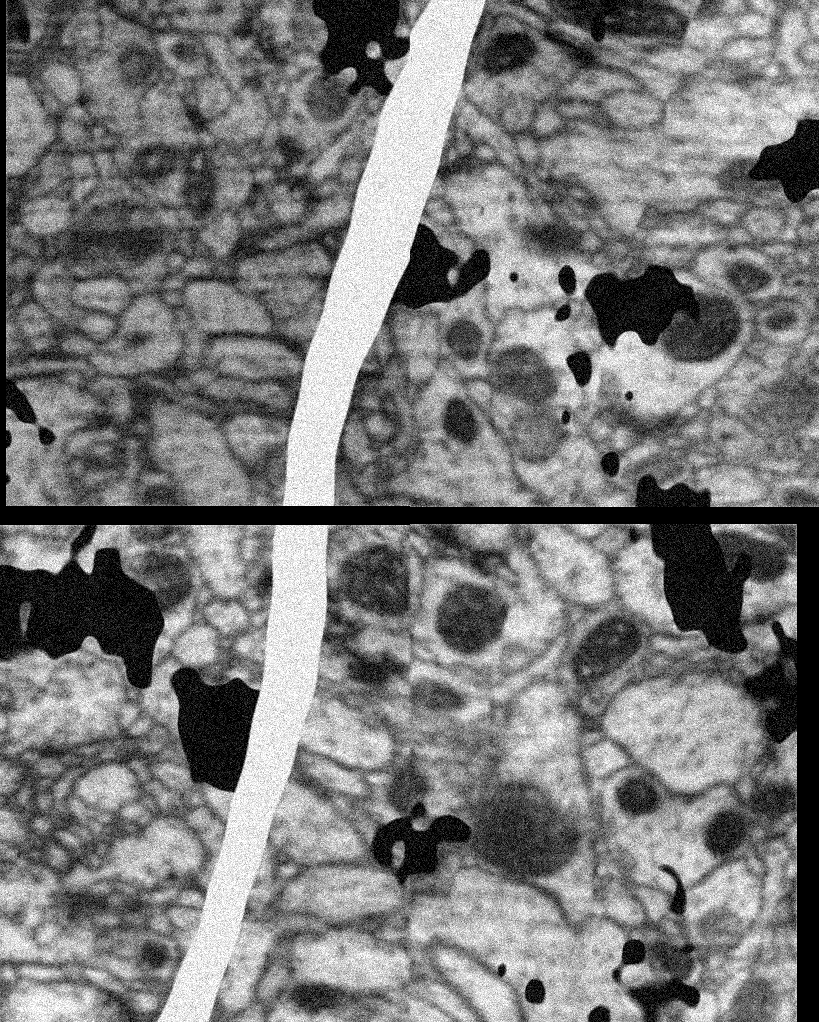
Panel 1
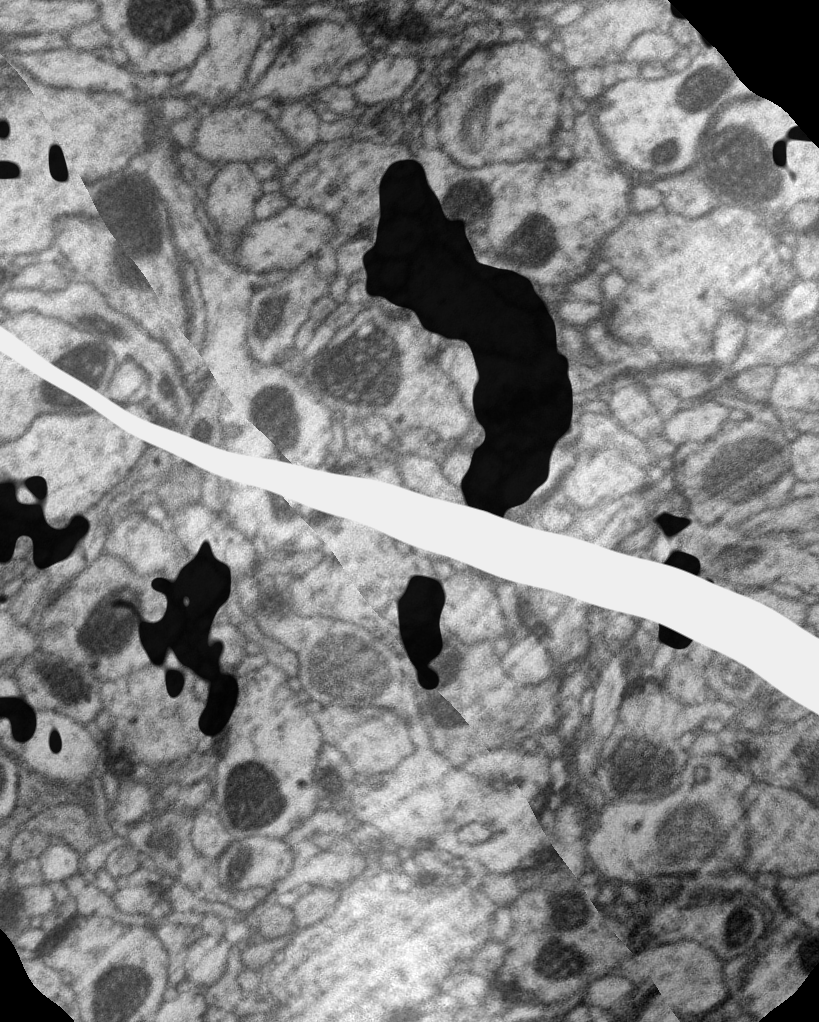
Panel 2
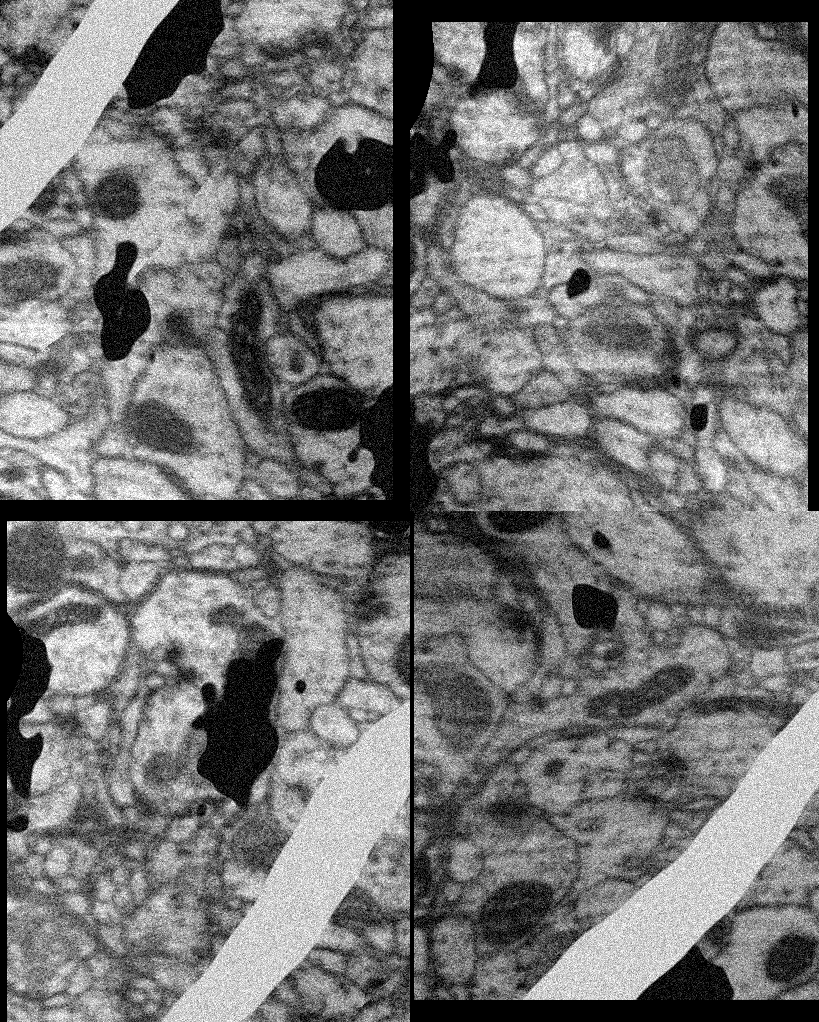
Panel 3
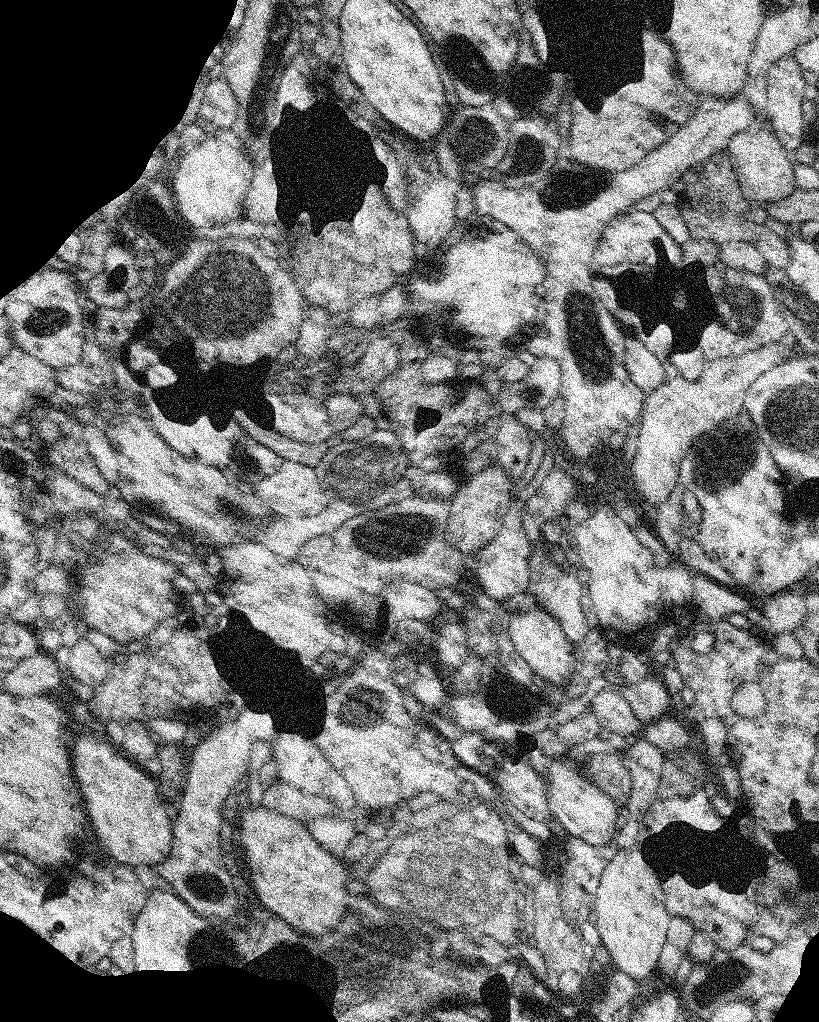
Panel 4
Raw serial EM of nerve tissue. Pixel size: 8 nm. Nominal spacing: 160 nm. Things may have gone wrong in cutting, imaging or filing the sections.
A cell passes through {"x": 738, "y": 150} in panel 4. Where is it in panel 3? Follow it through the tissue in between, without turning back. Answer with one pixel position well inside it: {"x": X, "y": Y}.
{"x": 25, "y": 415}

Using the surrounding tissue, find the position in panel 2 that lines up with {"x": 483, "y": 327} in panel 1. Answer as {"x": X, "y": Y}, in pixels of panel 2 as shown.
{"x": 448, "y": 729}

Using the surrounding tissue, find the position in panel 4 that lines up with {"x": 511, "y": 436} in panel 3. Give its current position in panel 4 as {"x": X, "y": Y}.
{"x": 719, "y": 747}

